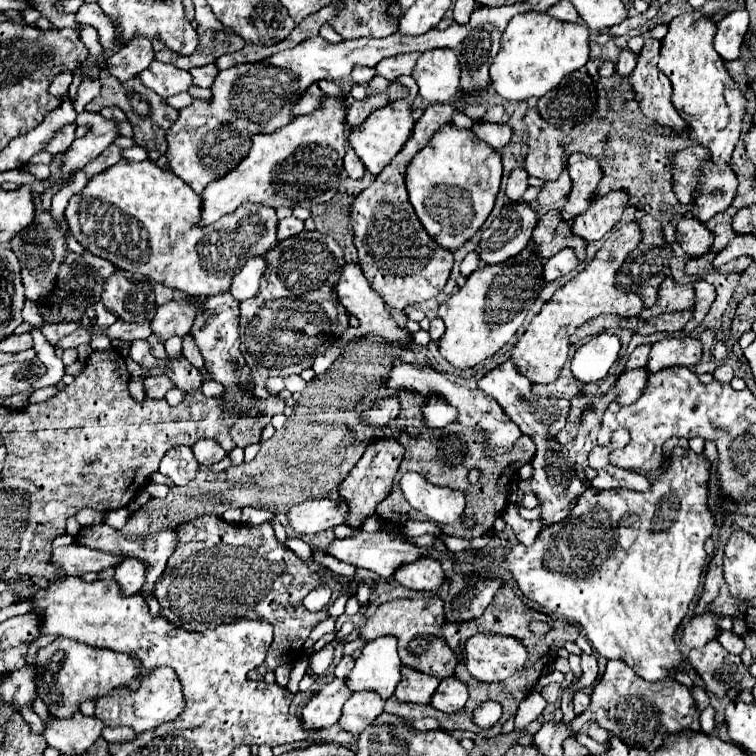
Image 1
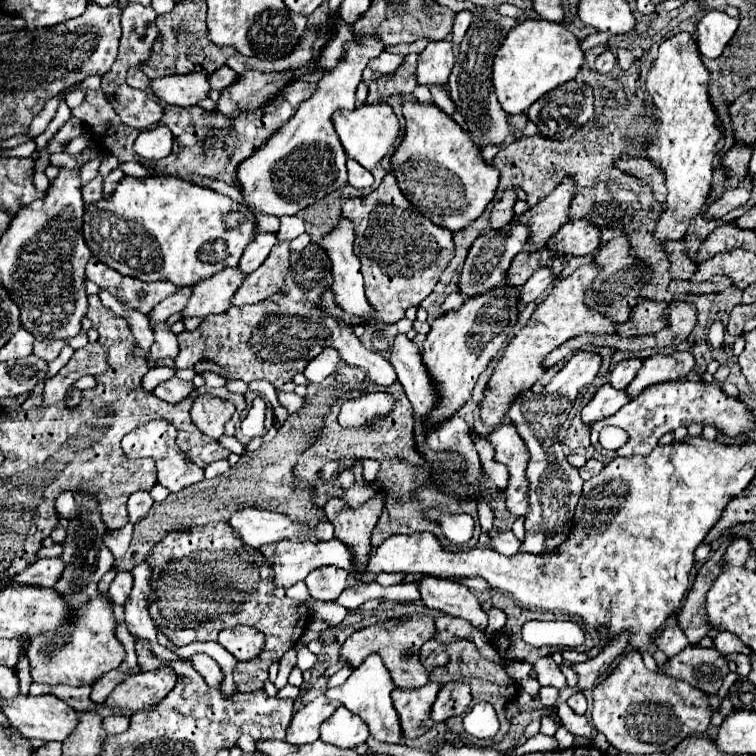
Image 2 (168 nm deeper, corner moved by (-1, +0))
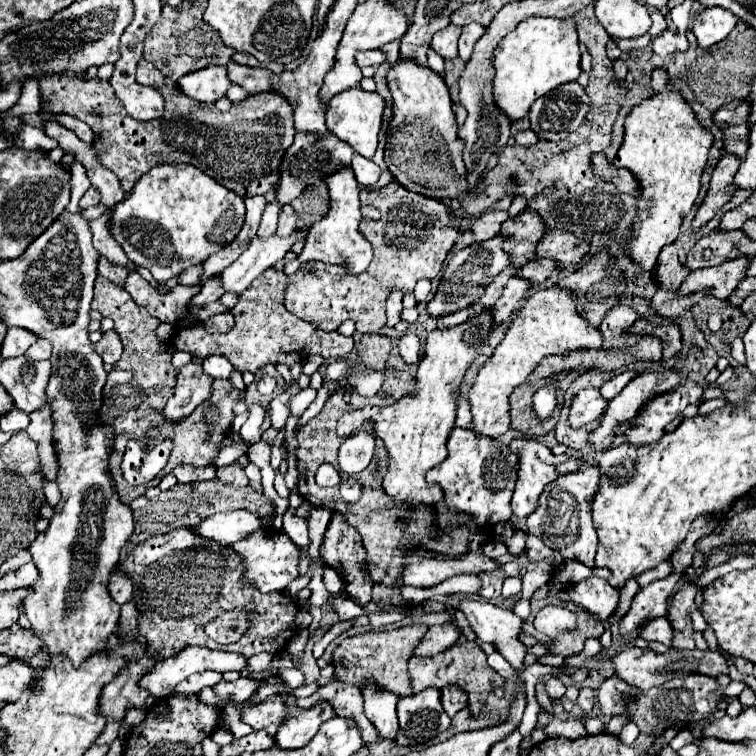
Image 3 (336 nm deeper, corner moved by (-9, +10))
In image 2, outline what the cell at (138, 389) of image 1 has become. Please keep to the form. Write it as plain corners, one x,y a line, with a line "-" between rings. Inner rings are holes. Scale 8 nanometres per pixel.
158,366
158,368
152,368
148,370
148,374
142,378
142,388
152,392
160,382
168,380
174,376
174,368
166,368
166,366

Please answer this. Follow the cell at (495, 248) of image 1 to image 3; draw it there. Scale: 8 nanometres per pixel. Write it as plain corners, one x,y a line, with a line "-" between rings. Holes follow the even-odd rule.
496,236
488,242
480,242
480,244
472,244
460,252
456,252
450,260
448,266
440,278
438,290
434,294
434,298
426,304
426,312
430,314
430,318
438,318
438,316
446,316
446,314
454,314
466,306
470,306
474,300
478,300
486,286
496,278
496,274
500,274
506,266
510,266
508,254
502,252
502,242
504,238

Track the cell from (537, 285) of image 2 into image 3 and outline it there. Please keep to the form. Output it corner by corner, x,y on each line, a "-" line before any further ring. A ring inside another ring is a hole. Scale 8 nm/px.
512,278
508,280
504,292
500,294
500,298
496,300
494,308
492,308
492,320
494,320
494,326
502,324
506,318
510,318
510,314
522,304
524,298
528,298
530,294
530,288
528,288
528,282
520,280
520,278

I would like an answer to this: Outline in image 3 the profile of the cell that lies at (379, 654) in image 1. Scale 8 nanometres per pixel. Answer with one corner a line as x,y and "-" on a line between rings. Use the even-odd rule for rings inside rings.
364,684
362,694
364,694
364,714
378,730
378,736
394,740
398,732
398,720
396,720
398,698
392,692
380,690
372,684

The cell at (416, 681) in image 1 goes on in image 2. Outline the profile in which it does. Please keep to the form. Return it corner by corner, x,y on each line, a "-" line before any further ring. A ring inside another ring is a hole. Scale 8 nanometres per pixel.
428,682
420,690
394,690
392,692
394,708
400,714
404,738
422,736
434,726
430,718
430,710
432,710
438,690
440,690
438,682

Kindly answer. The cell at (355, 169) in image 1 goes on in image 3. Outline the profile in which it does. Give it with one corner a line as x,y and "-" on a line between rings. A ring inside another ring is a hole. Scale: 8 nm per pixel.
356,152
352,156
350,166
352,166
354,174
356,174
358,184
362,184
362,186
374,186
378,182
378,178
380,178
380,168
372,160
368,160
368,158
364,158
364,156
356,154

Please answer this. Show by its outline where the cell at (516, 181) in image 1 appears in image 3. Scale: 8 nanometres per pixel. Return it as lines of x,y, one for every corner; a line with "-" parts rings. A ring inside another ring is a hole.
488,212
488,214
480,216
472,226
474,242
484,242
484,240
494,238
504,220
508,220
508,212

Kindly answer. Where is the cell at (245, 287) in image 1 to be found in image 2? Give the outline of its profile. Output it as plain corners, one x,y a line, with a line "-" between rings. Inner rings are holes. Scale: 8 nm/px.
258,234
254,238
254,242
244,250
244,256
240,258
240,270
244,270
244,276
252,274
252,270
264,264
274,244
276,244
274,234

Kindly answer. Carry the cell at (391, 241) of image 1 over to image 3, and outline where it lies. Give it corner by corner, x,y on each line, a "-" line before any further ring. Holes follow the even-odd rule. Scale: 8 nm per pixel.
392,180
386,188
370,188
370,190
362,190
360,192
360,202
362,204
370,204
376,206
380,210
380,220
362,220
360,222
360,234
372,244
374,248
374,258
368,266
368,270
364,270
362,274
350,274
344,266
334,266
334,264
324,264
324,262
306,262
298,268
298,272
288,276
288,284
284,290
284,308
288,308
290,314
294,314
300,320
306,320
310,324
314,324
320,330
332,332
336,330
344,320
354,320
356,322
356,330
362,334
376,334
380,332
382,326
386,326
386,298
388,292
392,290
402,290
404,294
412,292
416,282
420,278
428,278
434,280
440,270
442,270
442,262
446,260
450,248
456,242
458,230
448,226
448,206
444,202
426,198
422,194
410,192
406,188
402,188
400,184
396,184
396,180

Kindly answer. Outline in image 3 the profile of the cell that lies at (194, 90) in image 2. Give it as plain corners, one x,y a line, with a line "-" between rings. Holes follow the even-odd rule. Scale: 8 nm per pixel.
208,66
182,76
178,86
186,96
210,104
226,96
230,80
226,76
226,66

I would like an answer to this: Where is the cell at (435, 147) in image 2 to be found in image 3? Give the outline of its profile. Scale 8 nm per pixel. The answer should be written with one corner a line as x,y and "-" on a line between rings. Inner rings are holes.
398,60
388,76
388,90
392,92
392,118
388,120
384,162
406,190
448,202
466,192
462,150
464,144
456,138
458,124
452,110
452,100
444,78
414,60

